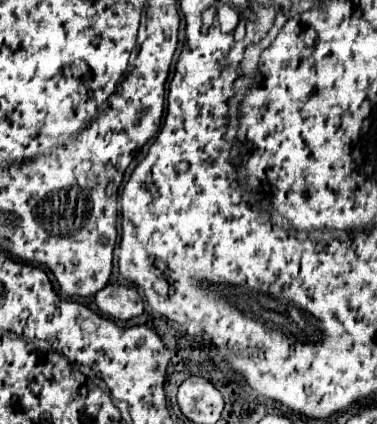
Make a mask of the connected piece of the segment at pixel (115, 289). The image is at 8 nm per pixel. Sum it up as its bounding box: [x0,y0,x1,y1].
[96,284,144,320]

